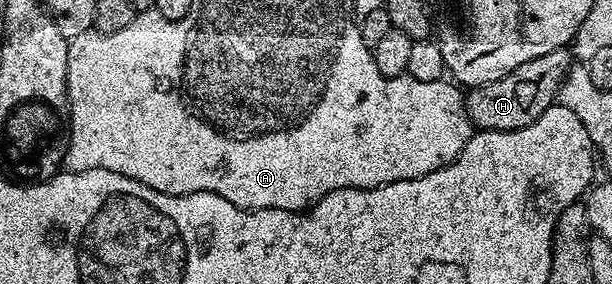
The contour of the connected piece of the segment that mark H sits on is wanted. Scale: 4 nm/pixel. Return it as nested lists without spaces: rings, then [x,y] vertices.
[[[568,48],[550,50],[550,54],[522,62],[522,66],[498,78],[498,82],[486,82],[471,89],[464,98],[469,120],[477,129],[486,132],[509,132],[530,126],[530,122],[534,122],[547,108],[557,103],[562,82],[574,63],[570,53]]]

